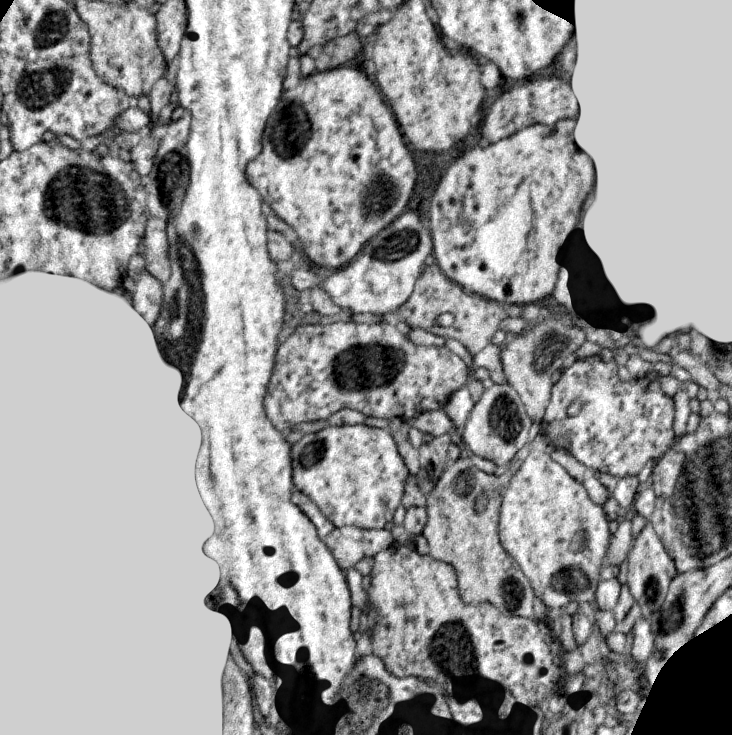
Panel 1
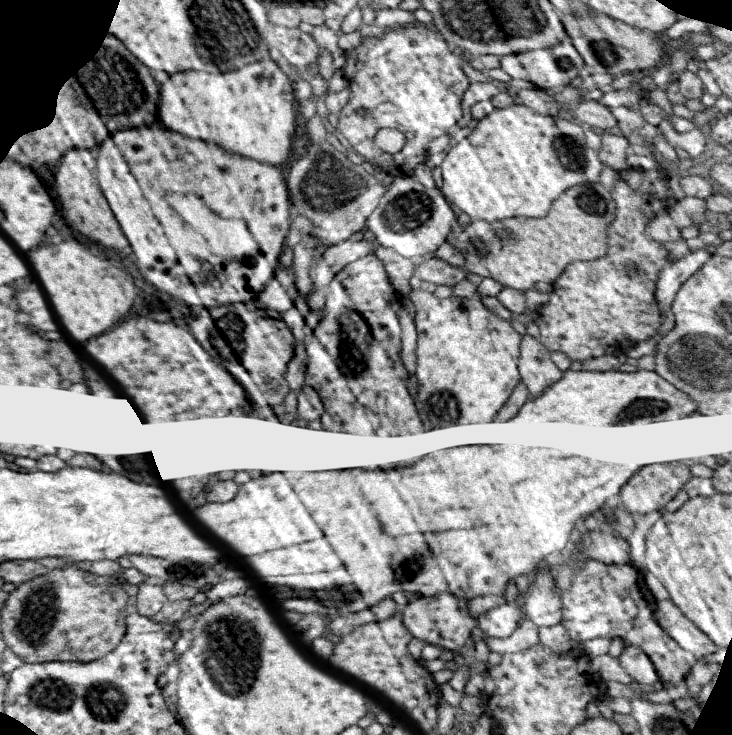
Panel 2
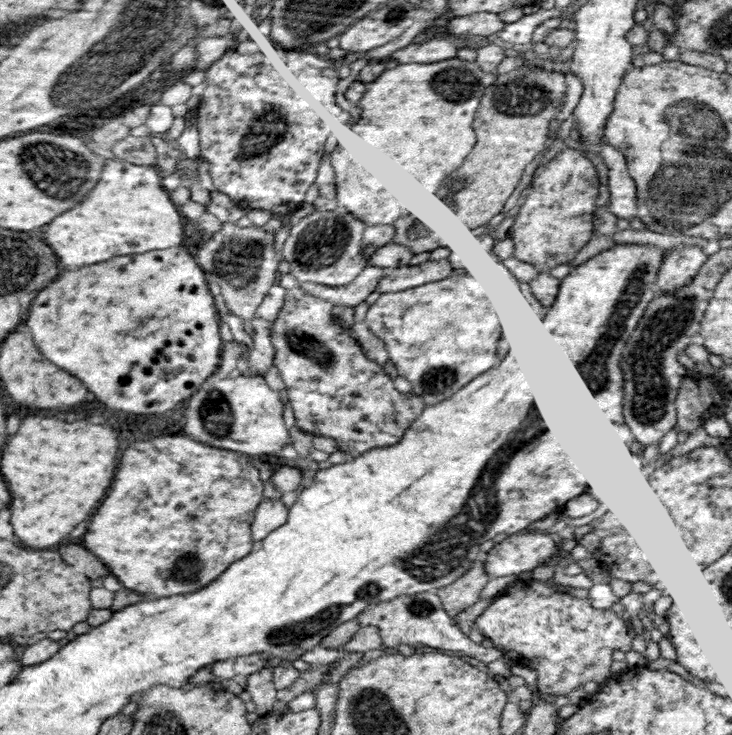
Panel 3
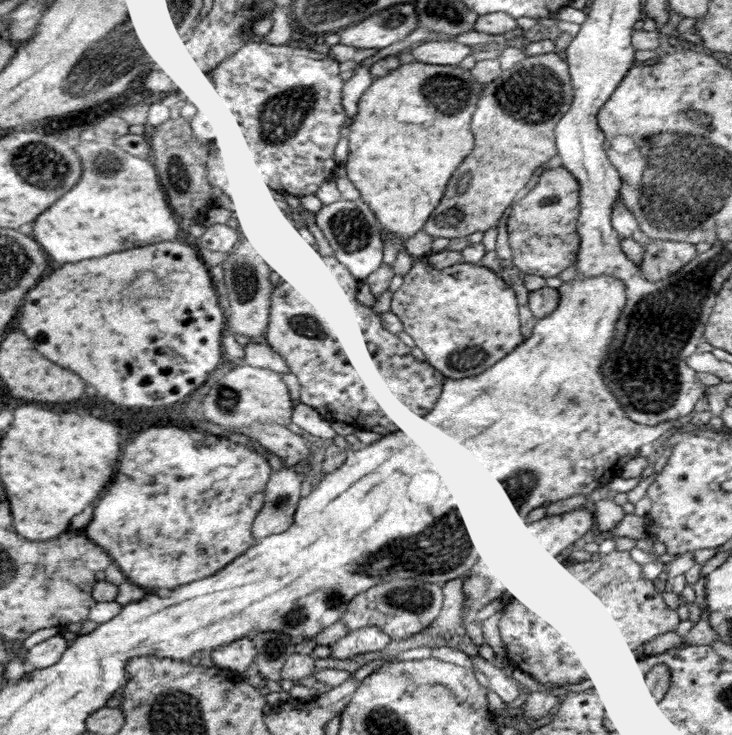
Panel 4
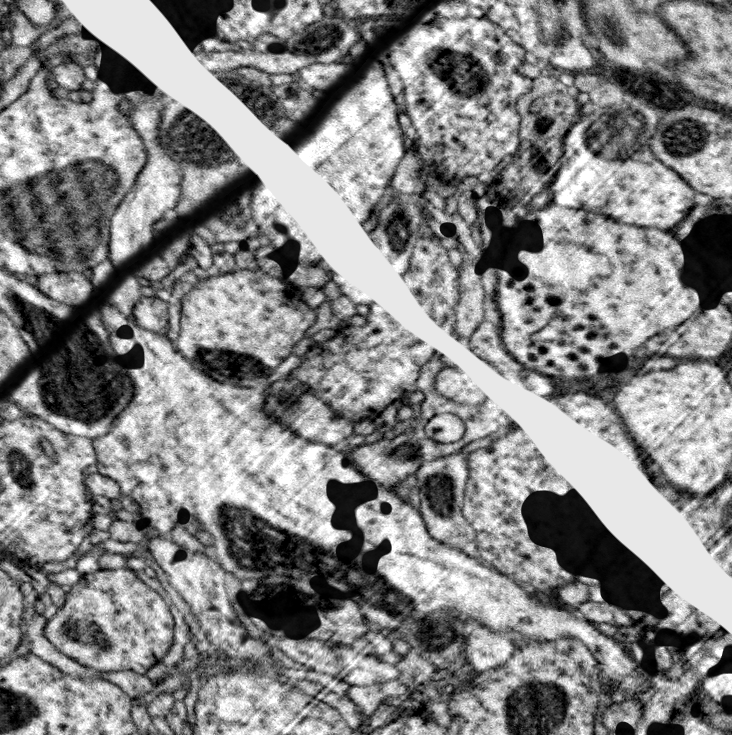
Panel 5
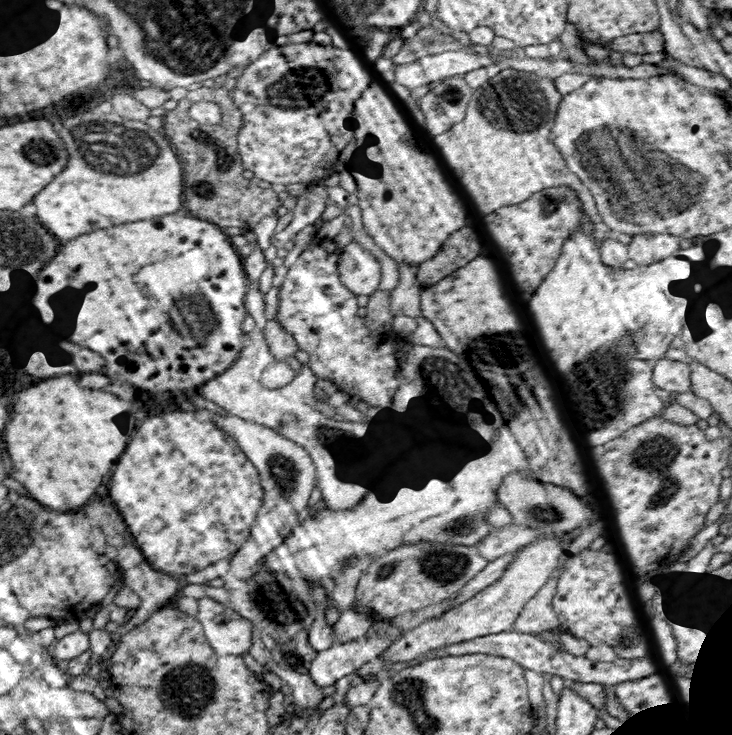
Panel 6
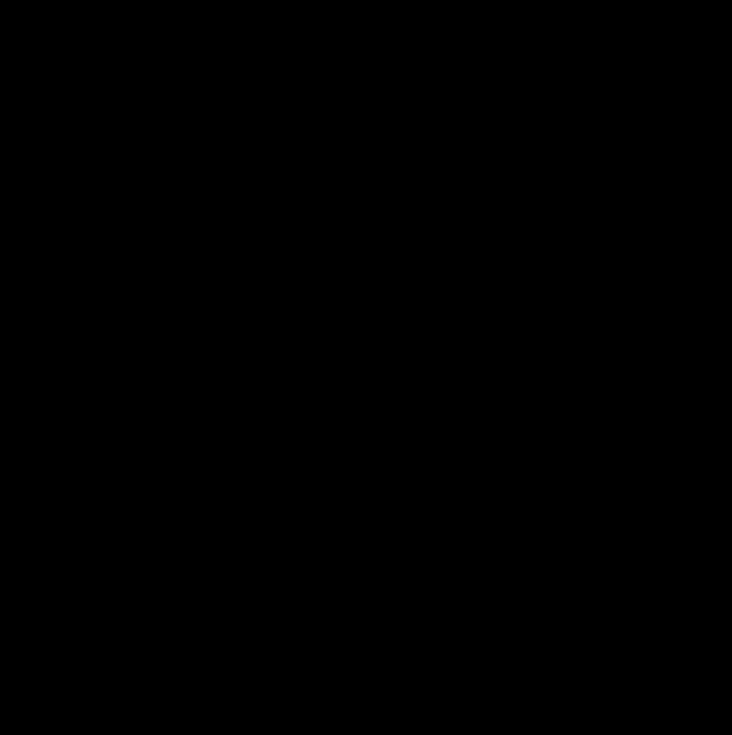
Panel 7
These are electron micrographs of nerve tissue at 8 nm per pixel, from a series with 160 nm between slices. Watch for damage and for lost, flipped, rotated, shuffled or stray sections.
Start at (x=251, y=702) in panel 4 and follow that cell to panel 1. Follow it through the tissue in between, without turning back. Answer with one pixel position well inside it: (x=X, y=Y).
(x=124, y=53)

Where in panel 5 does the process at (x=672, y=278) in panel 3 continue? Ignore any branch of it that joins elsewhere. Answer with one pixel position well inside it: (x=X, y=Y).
(x=74, y=290)

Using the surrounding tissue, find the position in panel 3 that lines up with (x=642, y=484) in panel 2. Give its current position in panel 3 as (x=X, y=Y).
(x=669, y=294)

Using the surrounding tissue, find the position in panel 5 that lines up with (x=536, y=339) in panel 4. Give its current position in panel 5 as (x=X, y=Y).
(x=168, y=344)

